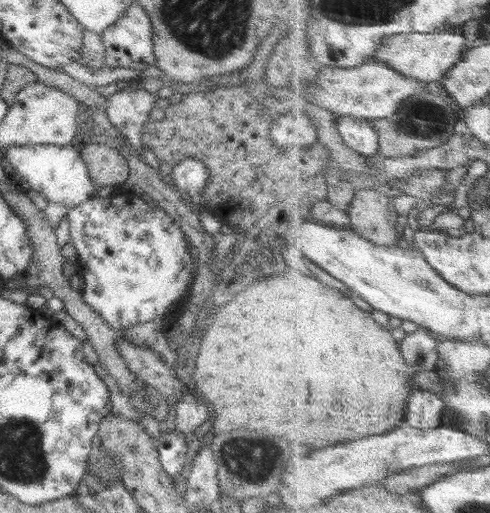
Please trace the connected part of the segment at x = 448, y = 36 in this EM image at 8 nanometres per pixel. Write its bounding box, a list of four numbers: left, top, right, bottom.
[374,28,472,82]

